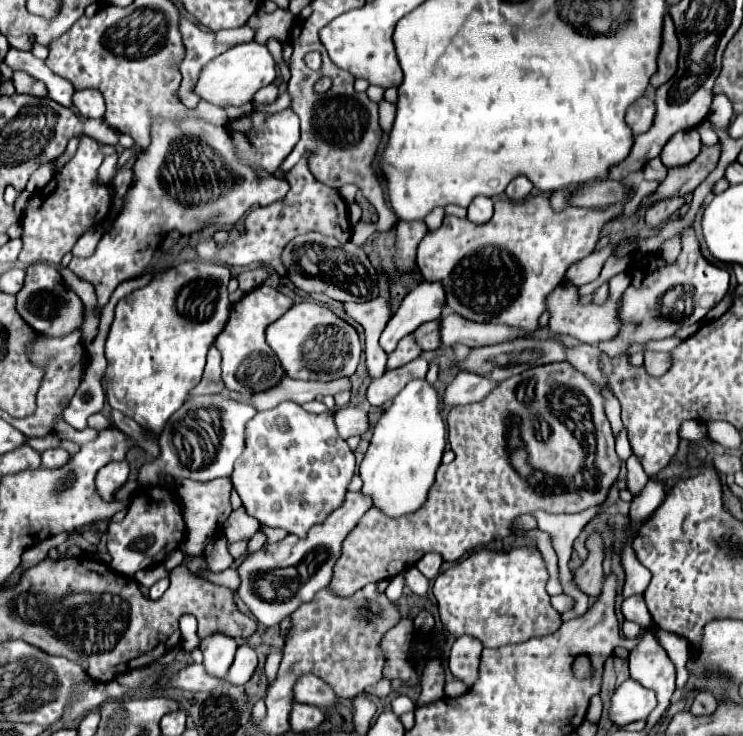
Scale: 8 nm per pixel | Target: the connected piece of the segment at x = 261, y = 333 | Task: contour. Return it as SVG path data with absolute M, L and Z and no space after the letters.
M261 284L259 288L247 292L239 302L231 306L229 320L215 340L215 346L223 356L223 382L227 390L239 392L243 398L249 398L253 394L271 390L285 378L279 358L265 342L265 328L279 316L283 316L293 304L295 300L283 294L279 288Z

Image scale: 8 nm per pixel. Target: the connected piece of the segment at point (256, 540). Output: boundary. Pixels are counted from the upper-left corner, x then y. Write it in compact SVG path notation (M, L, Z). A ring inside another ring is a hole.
M259 530L259 532L257 532L257 534L255 534L251 540L249 540L247 552L245 552L245 554L243 554L239 560L235 560L235 562L233 562L233 566L239 566L239 564L241 564L241 562L243 562L243 560L249 556L249 554L253 554L253 552L261 550L261 546L263 546L263 544L265 544L265 534Z

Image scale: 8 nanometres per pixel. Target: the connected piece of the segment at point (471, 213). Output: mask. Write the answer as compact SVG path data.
M477 196L467 208L467 218L475 224L483 224L493 216L493 200L487 196Z

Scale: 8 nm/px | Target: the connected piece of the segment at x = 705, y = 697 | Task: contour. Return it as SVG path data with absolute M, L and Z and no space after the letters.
M699 692L699 694L695 696L695 702L691 704L689 712L695 714L695 716L709 716L709 714L715 712L715 708L717 708L717 702L715 702L713 694L709 694L709 692Z

